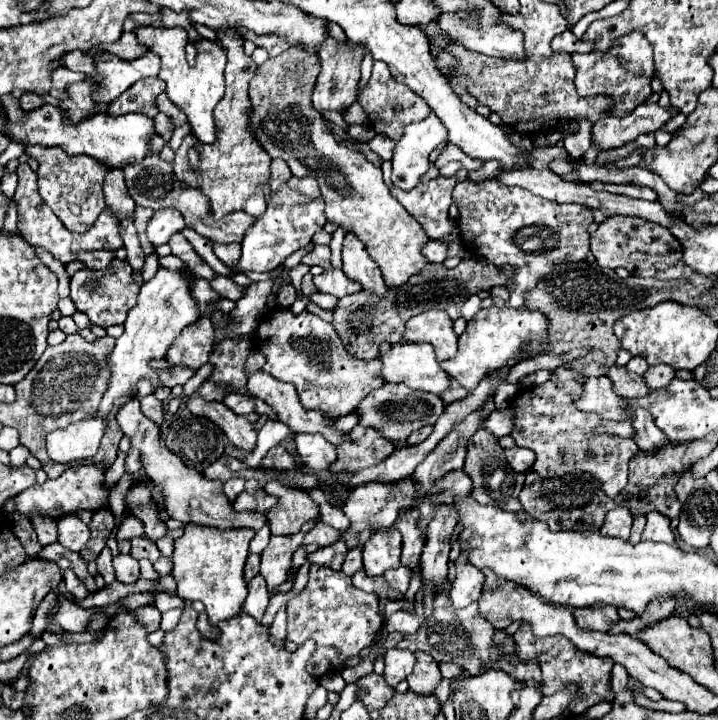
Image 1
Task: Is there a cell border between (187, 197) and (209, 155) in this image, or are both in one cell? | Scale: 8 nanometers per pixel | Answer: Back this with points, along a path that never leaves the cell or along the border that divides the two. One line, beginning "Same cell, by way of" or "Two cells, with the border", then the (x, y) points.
Two cells, with the border (172, 167), (175, 177), (185, 181), (185, 184), (188, 184), (190, 187), (198, 188), (201, 192), (205, 193), (205, 196), (210, 200), (212, 211)

